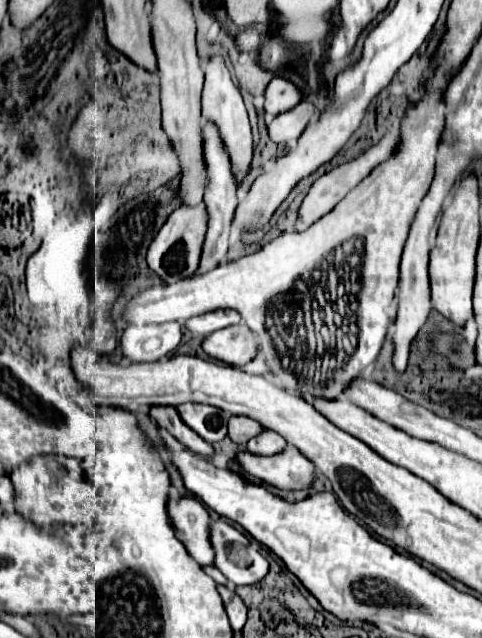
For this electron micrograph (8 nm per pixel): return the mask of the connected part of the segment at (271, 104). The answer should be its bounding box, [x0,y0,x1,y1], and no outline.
[264,75,302,115]

